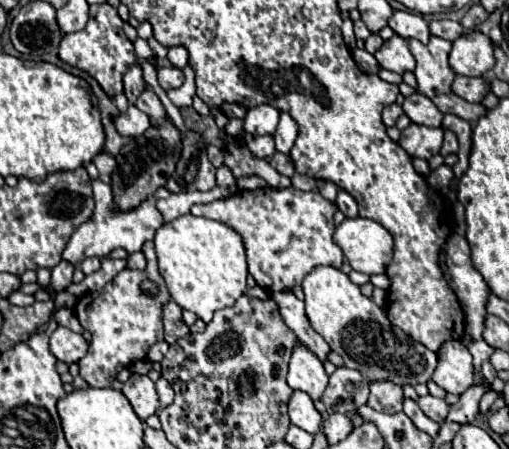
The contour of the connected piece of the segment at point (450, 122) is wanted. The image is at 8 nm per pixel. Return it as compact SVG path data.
M445 115L443 117L443 125L441 127L445 127L445 129L449 129L449 131L453 131L455 135L457 135L457 139L459 139L459 153L457 153L457 163L453 165L453 173L455 173L455 177L459 179L463 173L465 173L465 169L467 169L467 165L469 165L469 149L471 149L471 125L469 125L469 121L465 121L465 119L461 119L461 117L457 117L457 115Z

